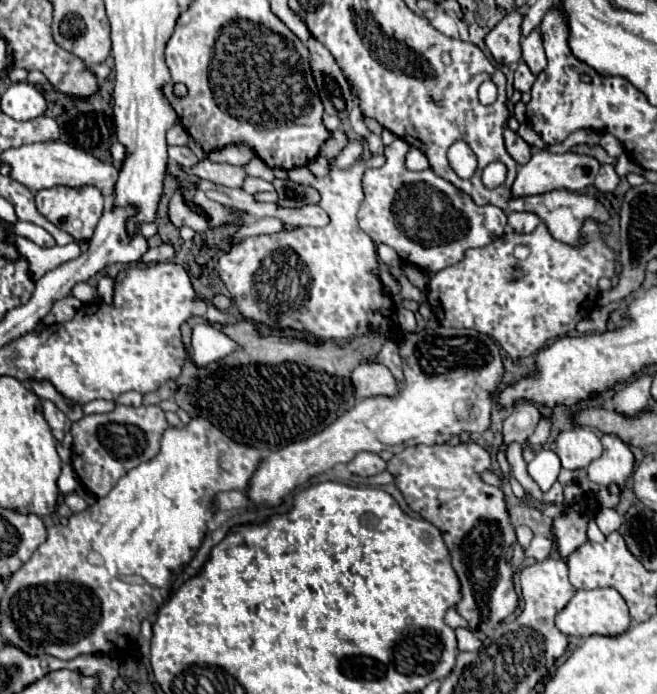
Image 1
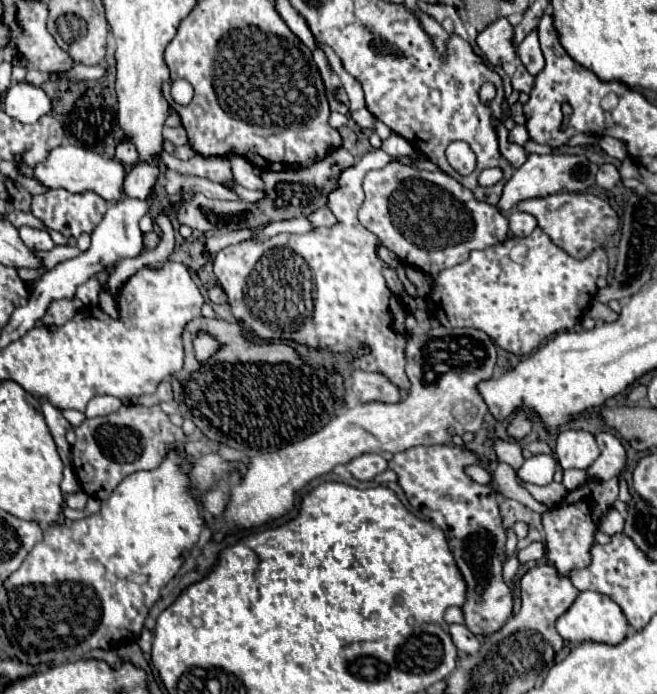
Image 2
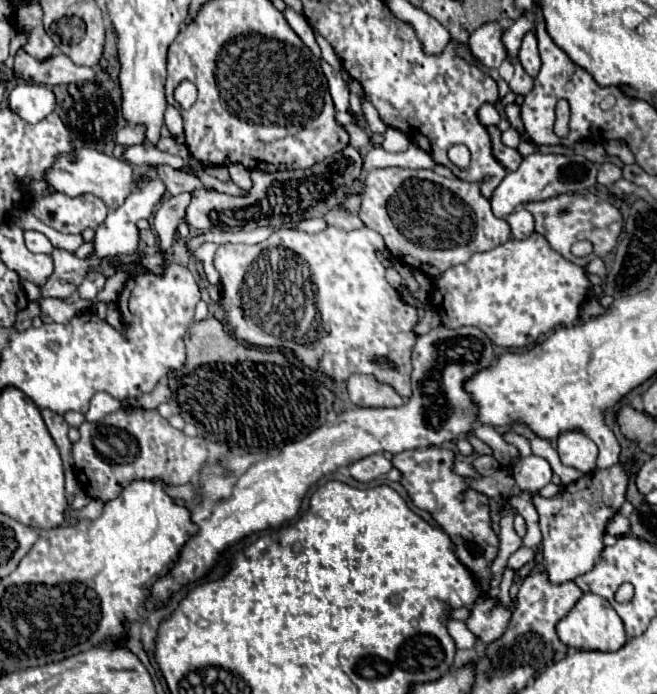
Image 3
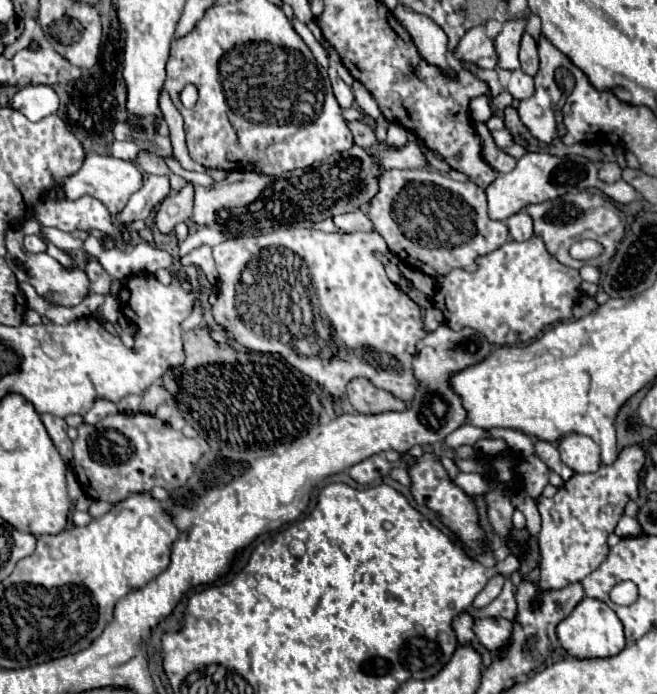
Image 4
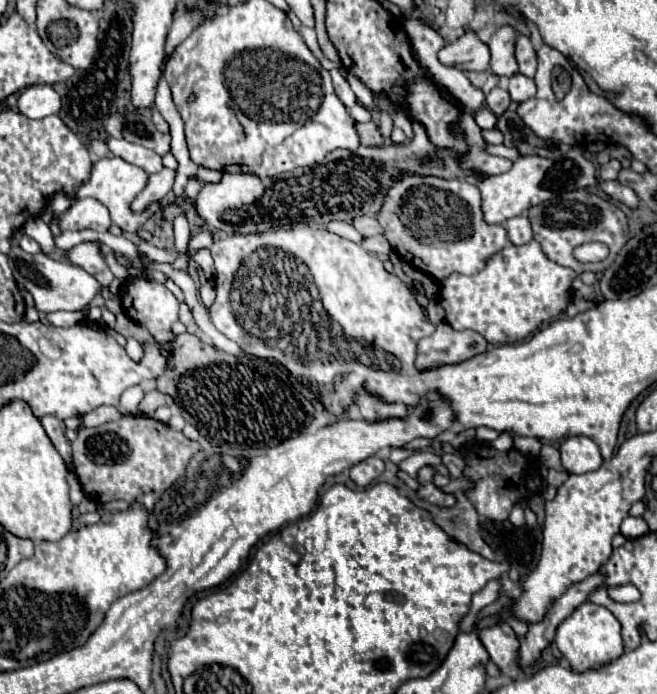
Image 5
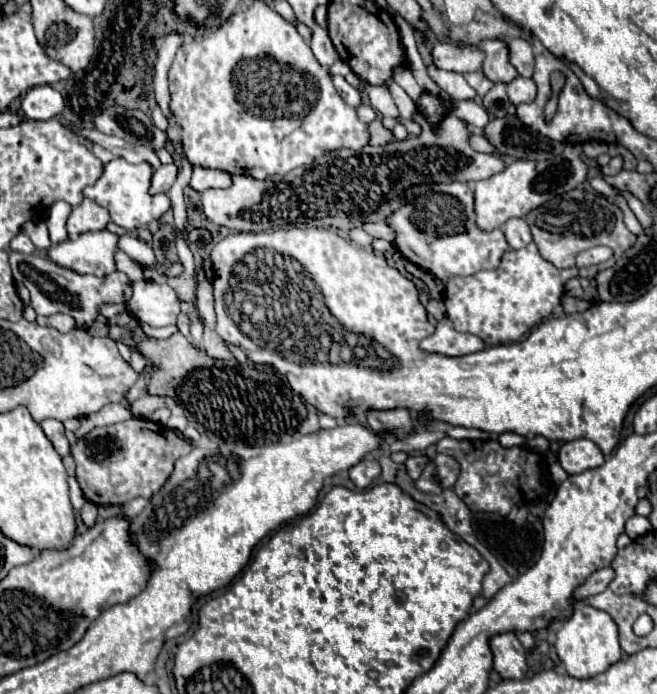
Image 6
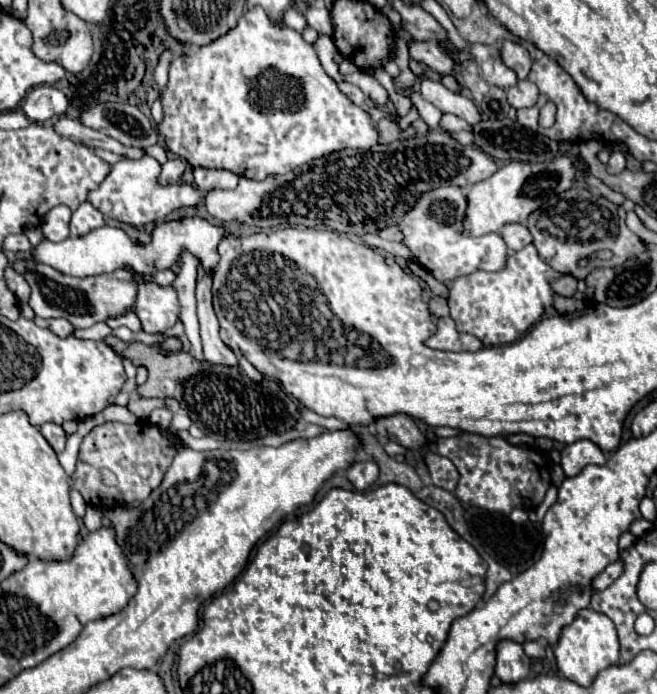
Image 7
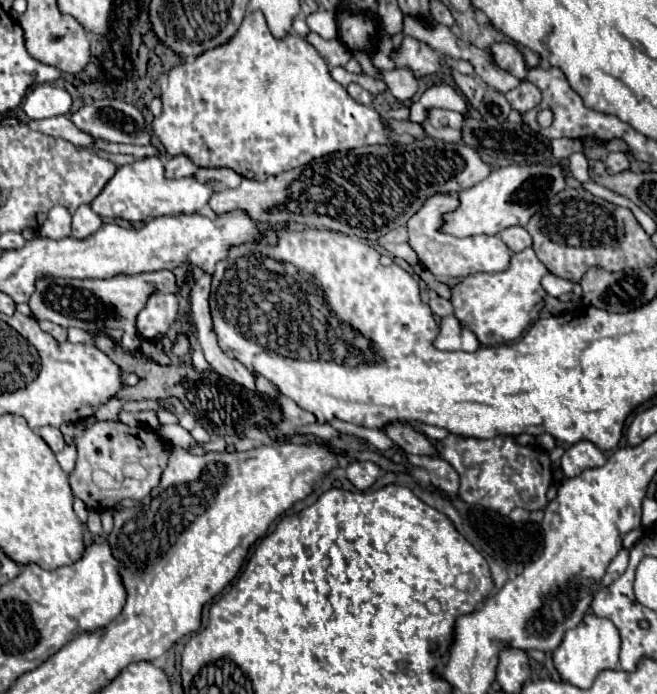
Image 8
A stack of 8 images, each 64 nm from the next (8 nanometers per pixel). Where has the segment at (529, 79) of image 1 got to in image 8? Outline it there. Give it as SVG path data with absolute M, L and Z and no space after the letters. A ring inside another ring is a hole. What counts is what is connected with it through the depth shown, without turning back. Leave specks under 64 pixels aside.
M524 80L518 88L514 88L514 90L510 90L506 94L506 100L510 102L510 106L514 110L518 110L522 114L522 112L528 112L528 110L536 108L540 104L540 100L542 100L542 94L532 82Z

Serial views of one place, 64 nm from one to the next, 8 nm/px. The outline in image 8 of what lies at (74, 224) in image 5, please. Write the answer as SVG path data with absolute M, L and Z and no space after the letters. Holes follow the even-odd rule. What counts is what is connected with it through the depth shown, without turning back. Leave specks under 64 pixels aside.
M88 204L80 206L72 216L72 236L78 240L88 238L100 226L102 226L102 218L98 214L94 214L94 210Z

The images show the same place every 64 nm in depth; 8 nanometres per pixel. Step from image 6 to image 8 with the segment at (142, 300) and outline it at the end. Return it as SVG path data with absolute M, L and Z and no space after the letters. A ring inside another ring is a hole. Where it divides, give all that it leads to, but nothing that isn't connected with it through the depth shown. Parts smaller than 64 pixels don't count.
M152 294L146 308L137 318L137 330L142 336L164 333L174 322L178 312L178 298L174 294Z

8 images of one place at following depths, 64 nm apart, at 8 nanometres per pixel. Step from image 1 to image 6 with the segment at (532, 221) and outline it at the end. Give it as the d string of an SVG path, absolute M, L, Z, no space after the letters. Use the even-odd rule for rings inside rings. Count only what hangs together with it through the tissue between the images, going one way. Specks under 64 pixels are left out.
M512 218L504 224L504 236L510 248L522 248L532 242L532 234L528 224L522 218Z

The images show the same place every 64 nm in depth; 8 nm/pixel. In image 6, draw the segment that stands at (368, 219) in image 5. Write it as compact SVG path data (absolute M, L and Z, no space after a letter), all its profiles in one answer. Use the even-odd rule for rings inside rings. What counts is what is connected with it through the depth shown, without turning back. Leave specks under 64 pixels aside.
M364 224L364 230L376 238L382 238L388 242L392 242L396 238L396 232L392 232L392 228L388 224Z

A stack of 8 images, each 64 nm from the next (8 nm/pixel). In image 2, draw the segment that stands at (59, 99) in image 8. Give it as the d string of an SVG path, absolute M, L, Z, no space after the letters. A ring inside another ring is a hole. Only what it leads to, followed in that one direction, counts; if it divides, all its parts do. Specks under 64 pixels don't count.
M18 82L4 94L4 110L24 124L34 124L52 110L52 100L40 86Z

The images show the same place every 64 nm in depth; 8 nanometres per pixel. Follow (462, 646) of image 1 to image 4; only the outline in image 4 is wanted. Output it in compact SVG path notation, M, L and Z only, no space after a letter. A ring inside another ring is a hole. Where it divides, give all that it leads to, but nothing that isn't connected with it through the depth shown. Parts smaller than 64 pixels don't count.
M468 612L460 614L460 616L454 620L452 626L454 626L454 632L456 632L460 644L468 644L468 642L472 642L472 640L476 638L474 632L472 632L472 624L474 624L474 618L472 618Z

